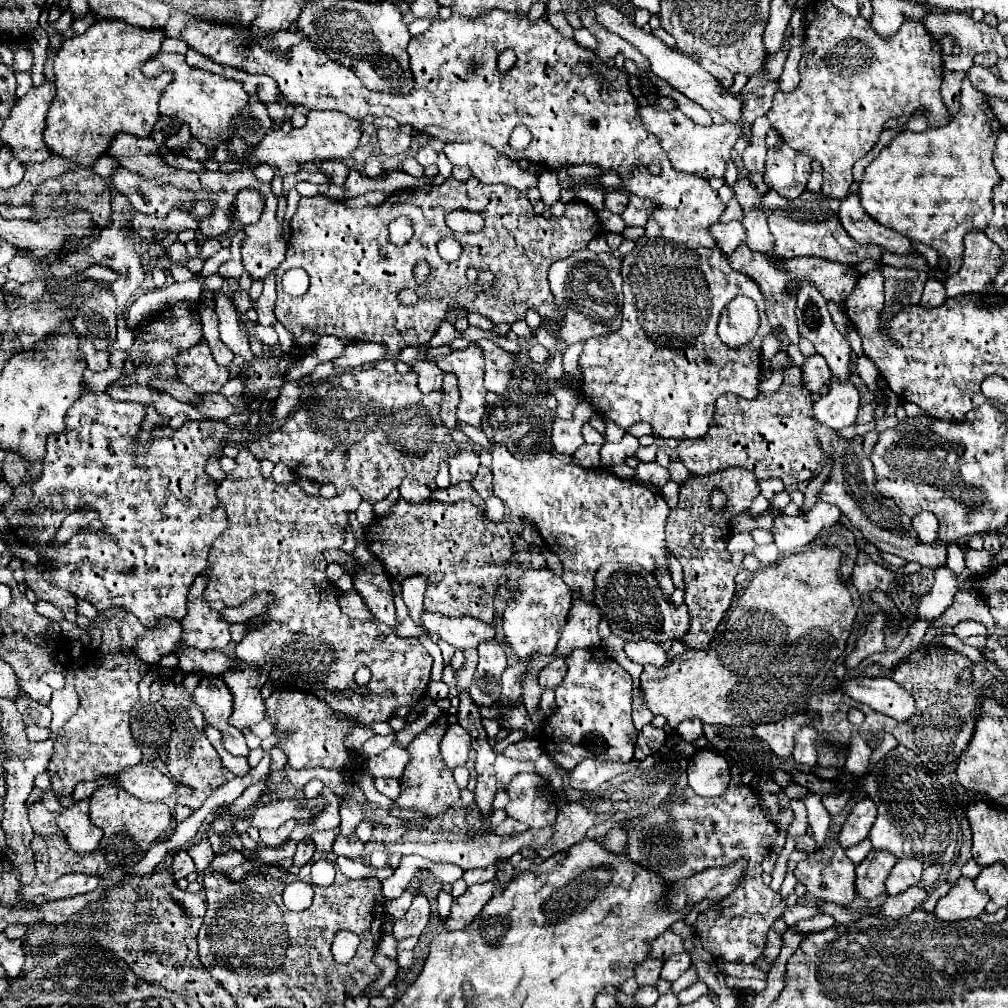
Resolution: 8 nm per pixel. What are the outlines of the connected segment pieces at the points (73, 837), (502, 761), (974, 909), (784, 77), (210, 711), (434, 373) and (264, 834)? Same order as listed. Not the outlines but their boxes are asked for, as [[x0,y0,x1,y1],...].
[[57,800,103,854],[495,754,536,786],[933,878,989,922],[779,34,805,92],[193,680,245,740],[411,360,443,392],[260,819,298,848]]

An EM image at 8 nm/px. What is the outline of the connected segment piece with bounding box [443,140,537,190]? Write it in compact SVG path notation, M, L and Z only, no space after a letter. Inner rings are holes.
M479 140L465 144L445 144L443 152L453 166L467 166L471 174L483 184L505 184L515 190L537 186L537 176L533 172L519 170L513 160Z

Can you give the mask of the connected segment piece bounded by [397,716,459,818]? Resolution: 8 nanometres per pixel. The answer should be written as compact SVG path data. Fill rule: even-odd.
M441 716L435 724L431 724L407 746L411 754L411 762L405 768L403 790L401 790L401 796L397 798L397 806L401 810L411 808L421 812L427 818L435 818L435 816L441 816L447 808L451 808L459 800L459 786L453 780L453 770L447 768L447 764L443 764L443 758L439 752L439 740L445 732L445 726L447 726L447 718Z

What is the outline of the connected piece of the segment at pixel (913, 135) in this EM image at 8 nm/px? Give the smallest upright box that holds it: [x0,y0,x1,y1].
[859,82,1001,272]

